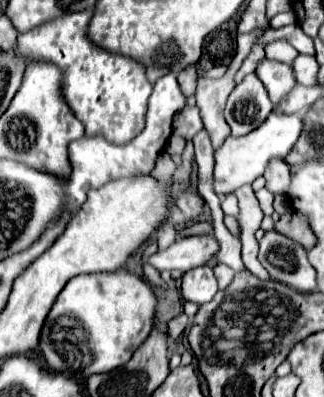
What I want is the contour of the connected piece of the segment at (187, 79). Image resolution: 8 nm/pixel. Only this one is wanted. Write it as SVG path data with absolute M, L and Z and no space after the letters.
M194 64L178 74L178 84L180 84L184 96L192 96L196 92L196 80L198 80L198 74L196 74L196 66Z

